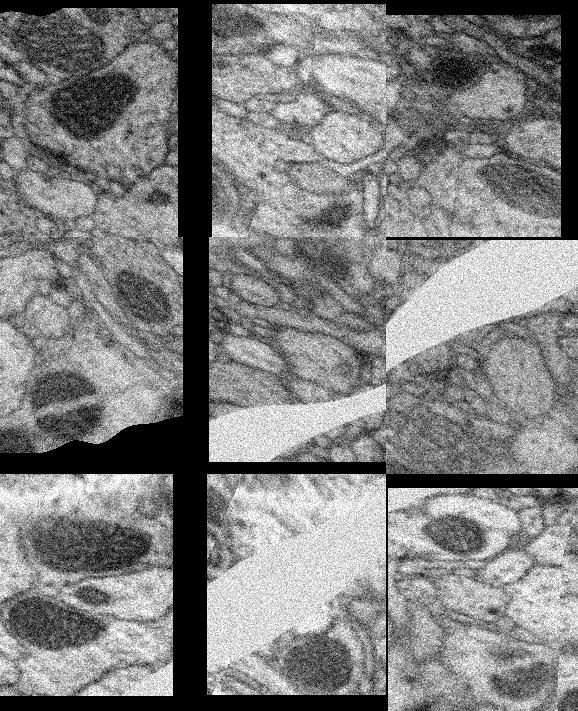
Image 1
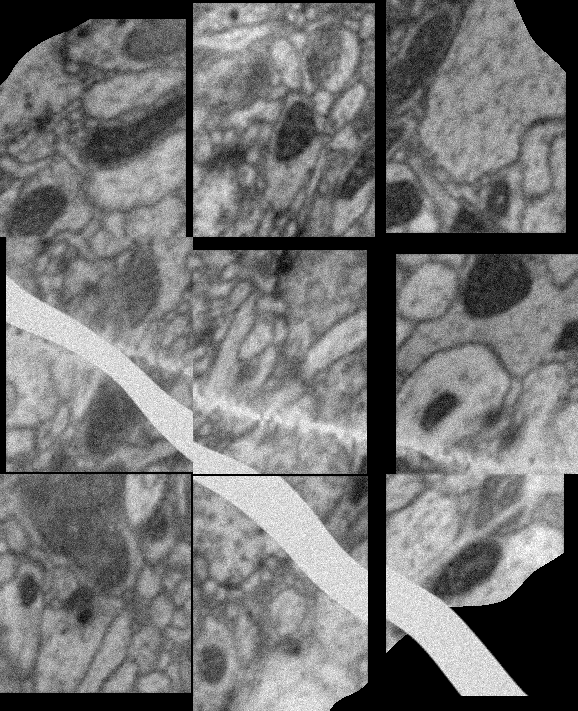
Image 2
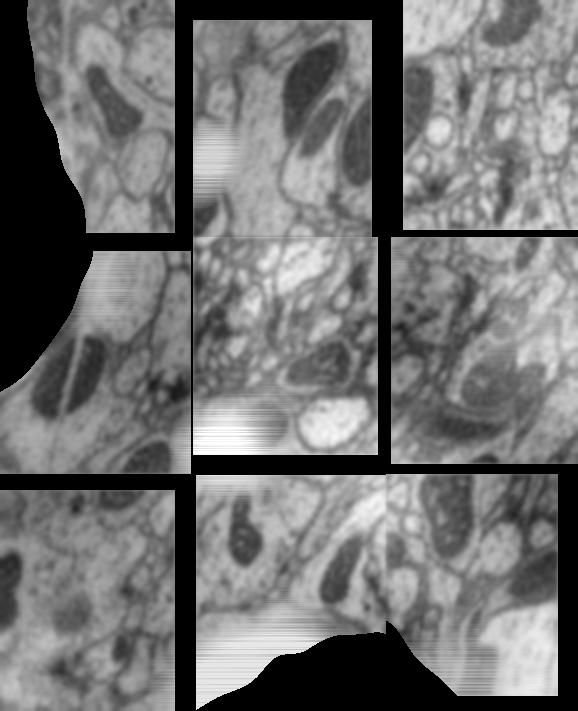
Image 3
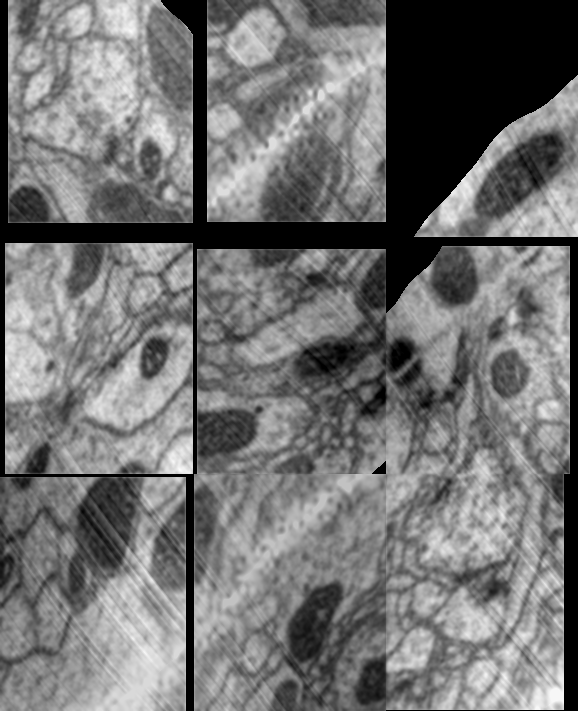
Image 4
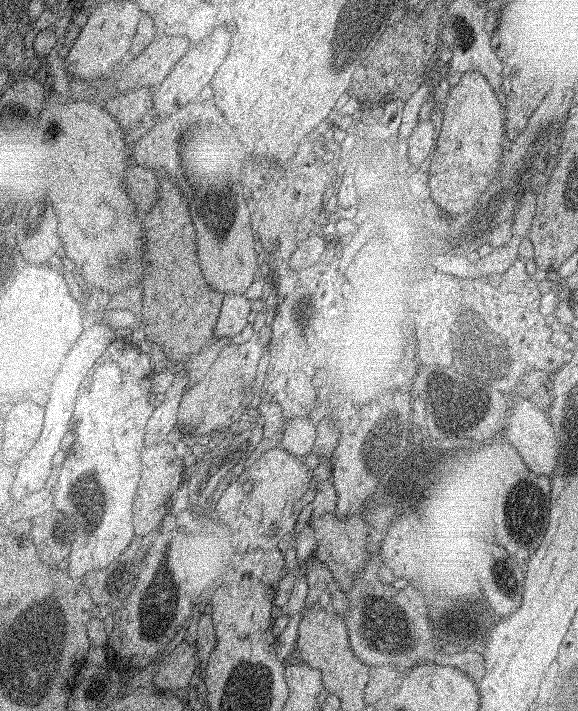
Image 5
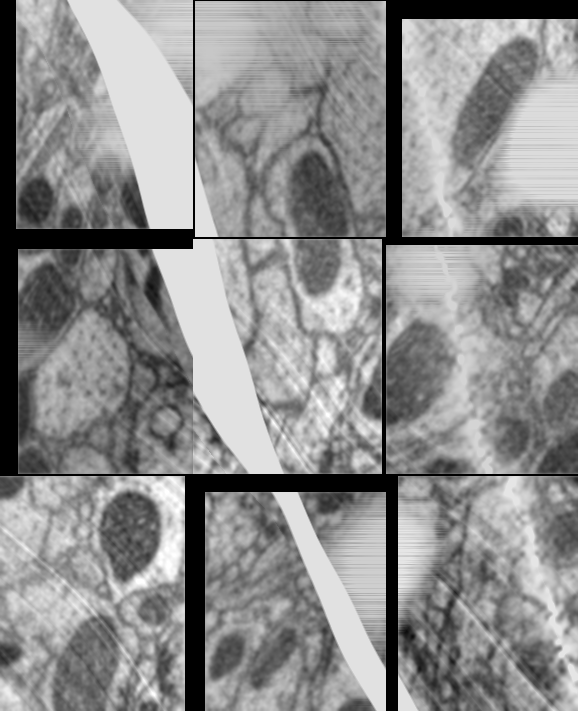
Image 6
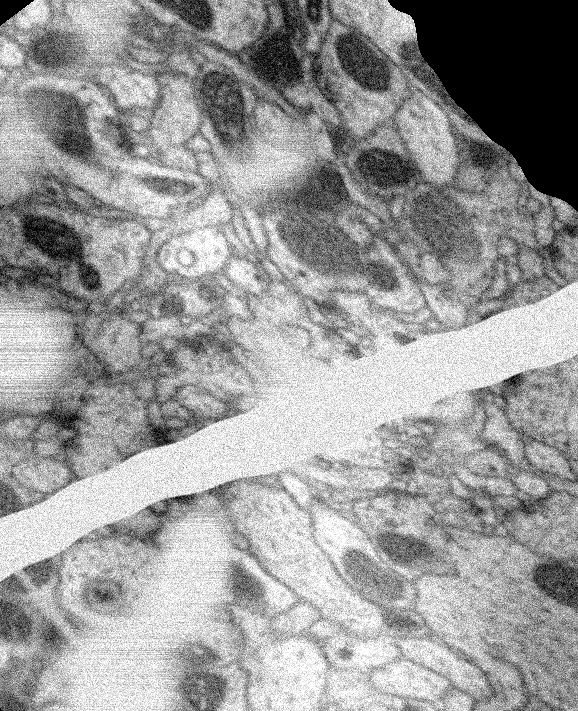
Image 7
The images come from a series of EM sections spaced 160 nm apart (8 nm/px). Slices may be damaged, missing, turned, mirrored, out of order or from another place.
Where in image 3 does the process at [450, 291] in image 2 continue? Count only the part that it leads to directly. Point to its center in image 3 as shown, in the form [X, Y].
[309, 164]

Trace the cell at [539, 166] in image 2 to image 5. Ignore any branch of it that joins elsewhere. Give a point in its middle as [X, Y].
[191, 73]

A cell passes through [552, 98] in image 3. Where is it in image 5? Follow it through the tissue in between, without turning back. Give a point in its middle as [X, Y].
[421, 139]

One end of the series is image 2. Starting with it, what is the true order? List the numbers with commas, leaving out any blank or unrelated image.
2, 4, 1, 3, 7, 5, 6

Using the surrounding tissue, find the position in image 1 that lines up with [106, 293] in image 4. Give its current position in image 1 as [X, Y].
[471, 610]

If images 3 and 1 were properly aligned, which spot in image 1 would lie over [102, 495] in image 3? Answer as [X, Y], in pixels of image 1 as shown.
[166, 316]

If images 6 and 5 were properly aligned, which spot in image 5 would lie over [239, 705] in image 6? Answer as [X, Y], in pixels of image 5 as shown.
[171, 661]

